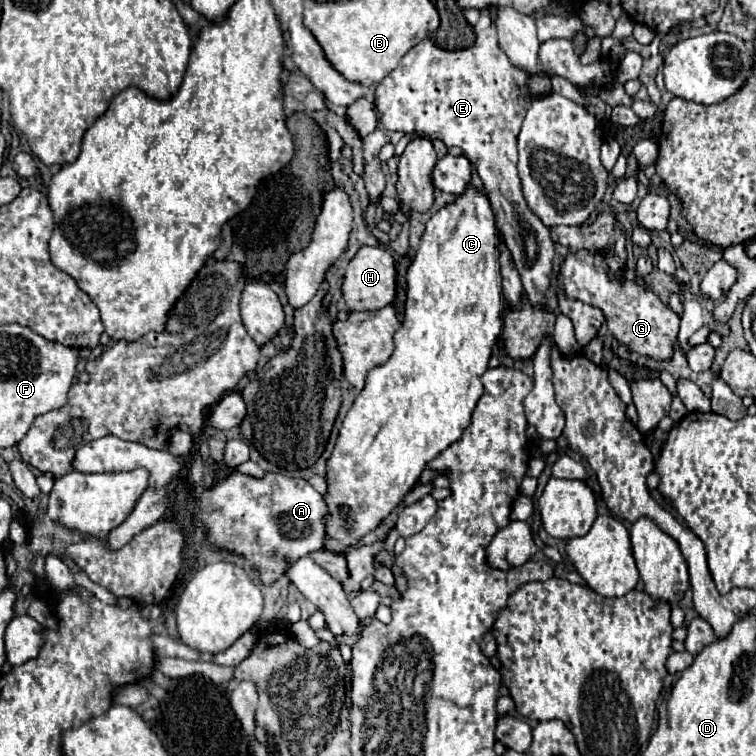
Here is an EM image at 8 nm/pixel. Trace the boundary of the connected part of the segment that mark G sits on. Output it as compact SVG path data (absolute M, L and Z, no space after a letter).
M570 252L558 268L556 284L568 300L582 300L594 308L600 308L608 332L618 340L620 346L626 346L628 350L640 356L648 356L652 360L672 360L680 318L652 290L640 286L636 280L624 280L624 276L614 276L604 262L602 252Z

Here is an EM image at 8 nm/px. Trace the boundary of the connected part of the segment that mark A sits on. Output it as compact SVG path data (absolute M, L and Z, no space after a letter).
M234 472L228 478L216 482L214 488L210 488L210 490L200 488L198 500L200 502L196 506L194 498L190 498L190 512L202 514L202 520L204 520L210 540L216 546L224 546L224 548L248 558L258 568L258 576L264 584L272 584L286 572L284 556L302 558L302 556L310 554L310 550L318 550L324 546L328 506L326 506L322 494L318 494L302 478L286 478L280 474L266 474L264 480L256 480L256 478L244 476L240 472Z

